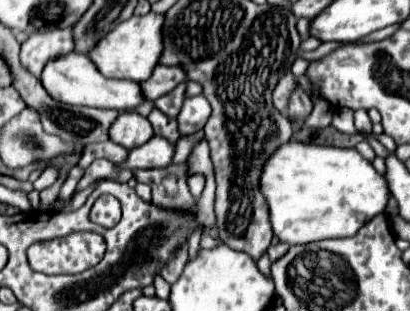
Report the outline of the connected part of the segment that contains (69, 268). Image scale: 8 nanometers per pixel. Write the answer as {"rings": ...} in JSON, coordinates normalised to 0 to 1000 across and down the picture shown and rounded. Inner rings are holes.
{"rings":[[[185,746],[154,765],[93,778],[71,797],[71,849],[105,881],[188,881],[232,855],[256,817],[256,772],[229,746]]]}

